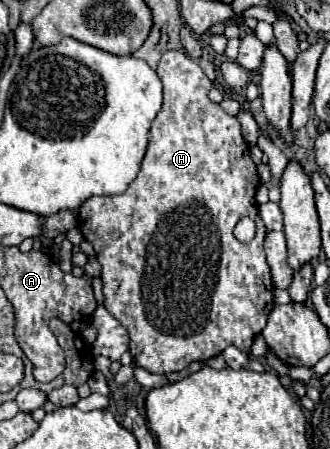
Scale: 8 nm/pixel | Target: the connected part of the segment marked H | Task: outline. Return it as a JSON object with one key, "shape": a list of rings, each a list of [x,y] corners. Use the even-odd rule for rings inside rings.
{"shape":[[[166,51],[160,59],[156,73],[164,85],[164,103],[162,103],[160,113],[152,121],[150,143],[148,143],[148,151],[144,155],[140,173],[122,195],[114,195],[114,197],[102,195],[102,197],[90,197],[88,201],[84,201],[80,211],[78,211],[78,229],[96,251],[96,259],[102,267],[100,277],[104,283],[104,307],[128,331],[130,355],[132,355],[134,365],[142,367],[150,373],[174,373],[174,371],[182,371],[192,361],[206,361],[214,355],[220,355],[228,345],[234,345],[240,351],[248,353],[254,337],[264,329],[268,313],[274,309],[274,283],[272,283],[270,269],[268,269],[266,255],[264,255],[264,247],[262,247],[266,227],[264,227],[262,219],[258,217],[258,209],[256,209],[256,187],[260,183],[260,177],[258,177],[256,165],[250,159],[250,147],[242,139],[238,119],[230,117],[220,105],[216,105],[208,99],[208,91],[212,89],[212,83],[208,81],[204,71],[198,67],[198,63],[192,61],[186,53]],[[242,217],[250,217],[256,223],[256,237],[250,243],[240,243],[232,233],[232,229],[236,227],[236,223]]]}

